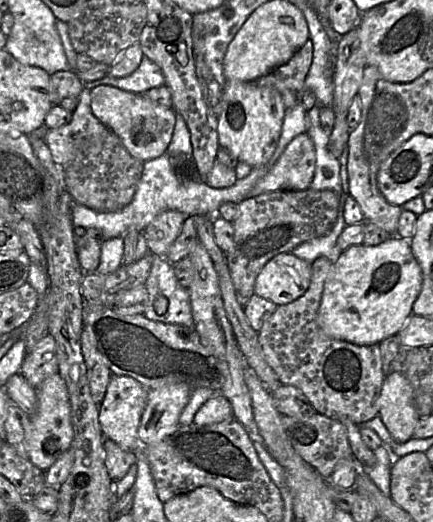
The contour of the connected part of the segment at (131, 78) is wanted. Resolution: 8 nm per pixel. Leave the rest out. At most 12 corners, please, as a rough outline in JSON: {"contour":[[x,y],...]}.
{"contour":[[144,56],[132,74],[106,76],[83,88],[111,86],[143,94],[163,85],[161,68]]}

